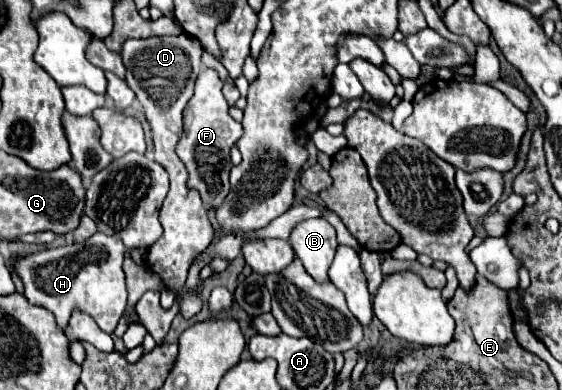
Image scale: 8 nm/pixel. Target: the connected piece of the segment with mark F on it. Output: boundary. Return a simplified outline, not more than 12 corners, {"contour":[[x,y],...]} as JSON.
{"contour":[[214,69],[196,79],[176,153],[206,209],[230,189],[228,115]]}

